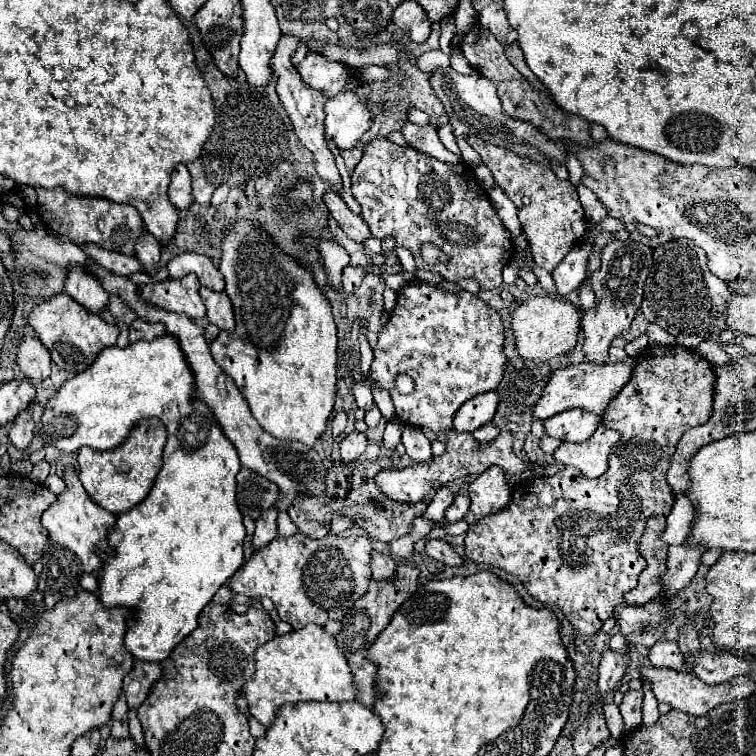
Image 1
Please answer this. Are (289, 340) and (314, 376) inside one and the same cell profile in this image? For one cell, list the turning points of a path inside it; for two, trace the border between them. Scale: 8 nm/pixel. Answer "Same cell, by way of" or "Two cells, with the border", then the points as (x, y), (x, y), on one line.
Same cell, by way of (315, 374)

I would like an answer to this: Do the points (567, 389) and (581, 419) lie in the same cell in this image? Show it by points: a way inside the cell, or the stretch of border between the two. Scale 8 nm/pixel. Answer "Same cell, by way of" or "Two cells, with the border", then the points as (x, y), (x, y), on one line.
Two cells, with the border (550, 418), (555, 416), (555, 414), (559, 414), (559, 412), (565, 412), (565, 410), (572, 410), (573, 408), (582, 408), (602, 417)

